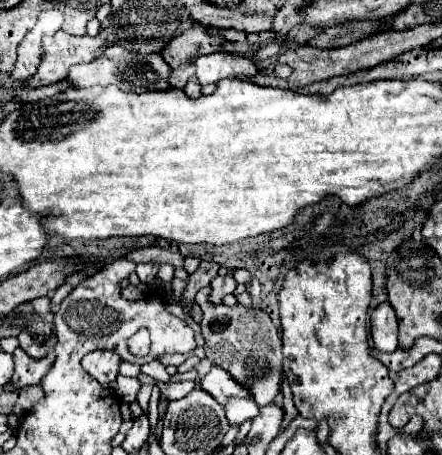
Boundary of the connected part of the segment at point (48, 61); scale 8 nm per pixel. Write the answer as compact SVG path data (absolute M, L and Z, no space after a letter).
M57 31L55 35L43 41L43 53L37 73L25 83L25 87L41 87L51 85L65 79L67 69L77 63L85 63L91 57L91 43L87 39L67 35L65 31Z

